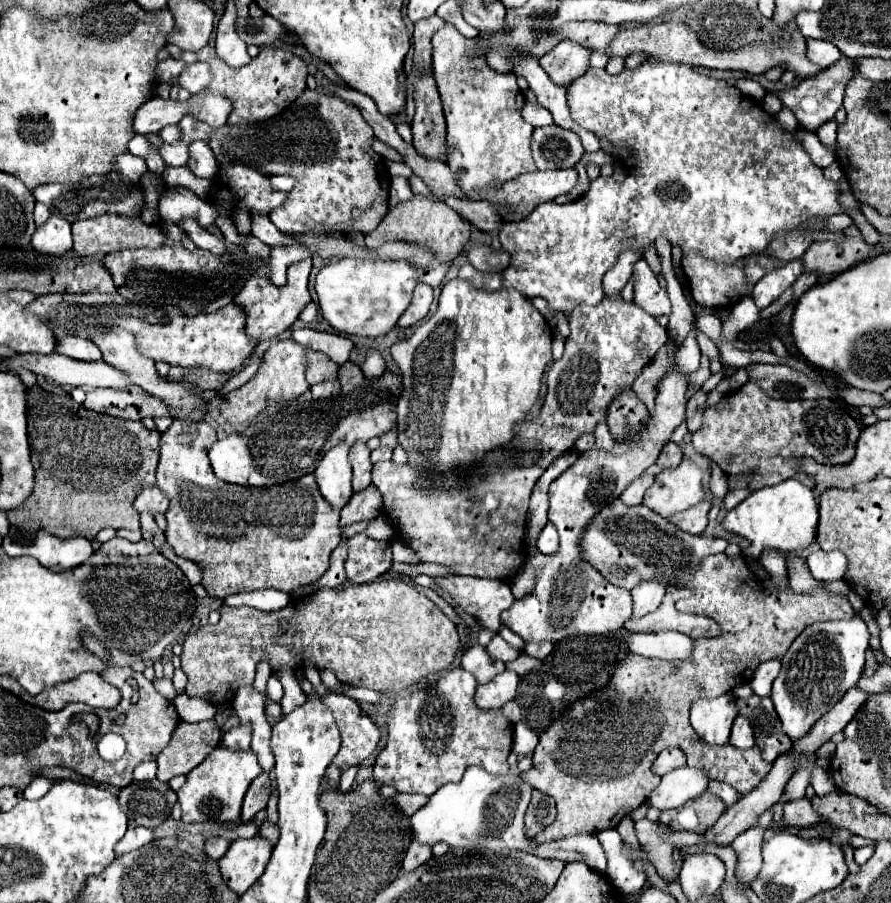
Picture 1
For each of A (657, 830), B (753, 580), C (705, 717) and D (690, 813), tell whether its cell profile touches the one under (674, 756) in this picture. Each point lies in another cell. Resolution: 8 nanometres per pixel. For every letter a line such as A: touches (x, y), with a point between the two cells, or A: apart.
A: apart
B: touches (661, 751)
C: apart
D: apart

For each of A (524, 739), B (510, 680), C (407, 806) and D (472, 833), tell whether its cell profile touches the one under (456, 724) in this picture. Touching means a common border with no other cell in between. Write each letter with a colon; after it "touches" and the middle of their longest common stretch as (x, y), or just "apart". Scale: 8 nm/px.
A: touches (512, 737)
B: touches (478, 706)
C: touches (413, 793)
D: touches (463, 775)

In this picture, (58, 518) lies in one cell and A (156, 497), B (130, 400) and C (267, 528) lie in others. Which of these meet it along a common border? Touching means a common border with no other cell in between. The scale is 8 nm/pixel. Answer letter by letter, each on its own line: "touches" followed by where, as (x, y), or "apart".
A: touches (137, 495)
B: touches (109, 414)
C: touches (158, 460)

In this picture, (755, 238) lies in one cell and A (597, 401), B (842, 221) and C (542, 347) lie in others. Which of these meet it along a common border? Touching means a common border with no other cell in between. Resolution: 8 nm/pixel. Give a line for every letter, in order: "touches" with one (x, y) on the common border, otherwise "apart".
A: touches (586, 304)
B: touches (834, 214)
C: touches (518, 291)

